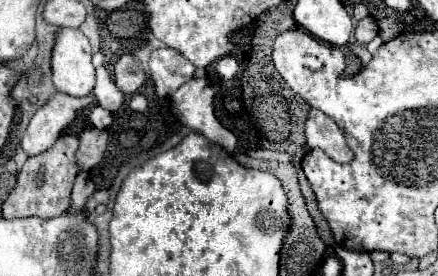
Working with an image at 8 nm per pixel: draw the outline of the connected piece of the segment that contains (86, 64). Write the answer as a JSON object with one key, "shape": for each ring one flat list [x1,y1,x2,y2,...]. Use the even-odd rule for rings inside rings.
{"shape":[[62,27,56,31,56,41,52,47,52,83,60,93,68,93,74,97,84,97,94,89,94,65,90,61,90,43,80,29]]}

